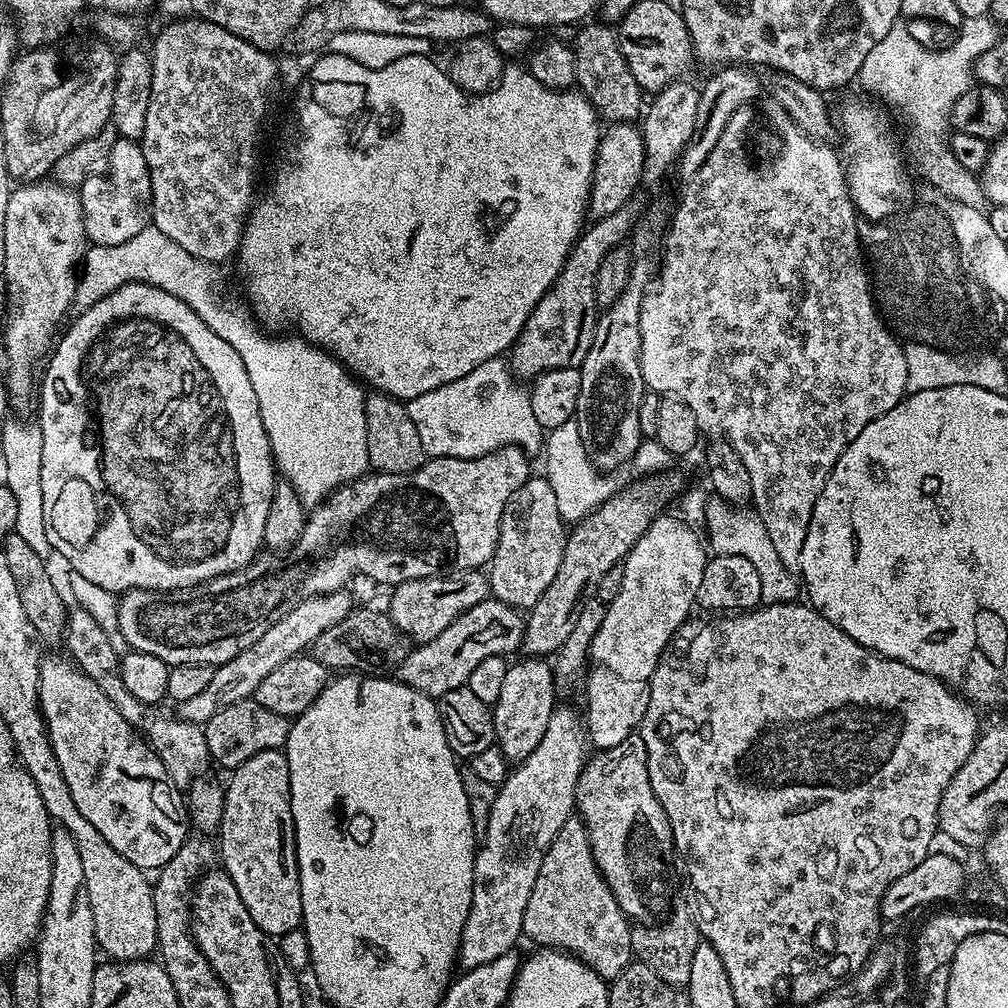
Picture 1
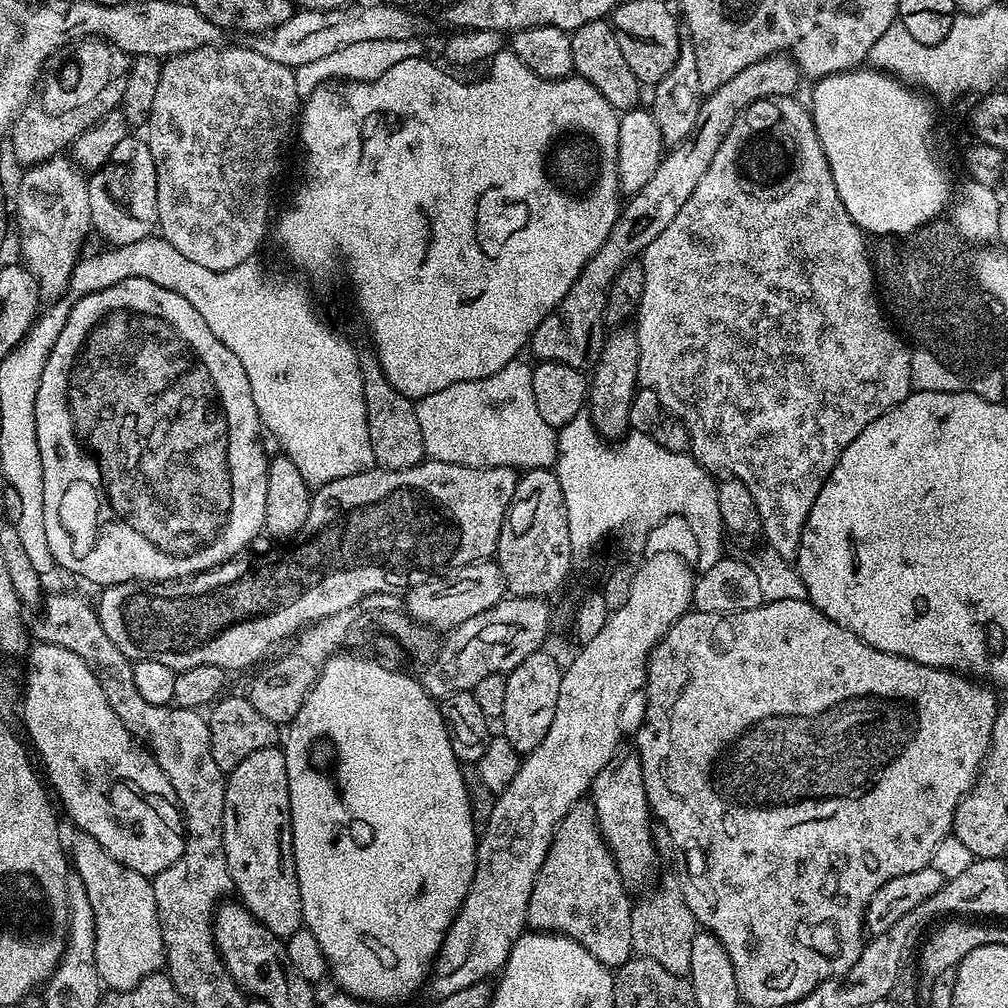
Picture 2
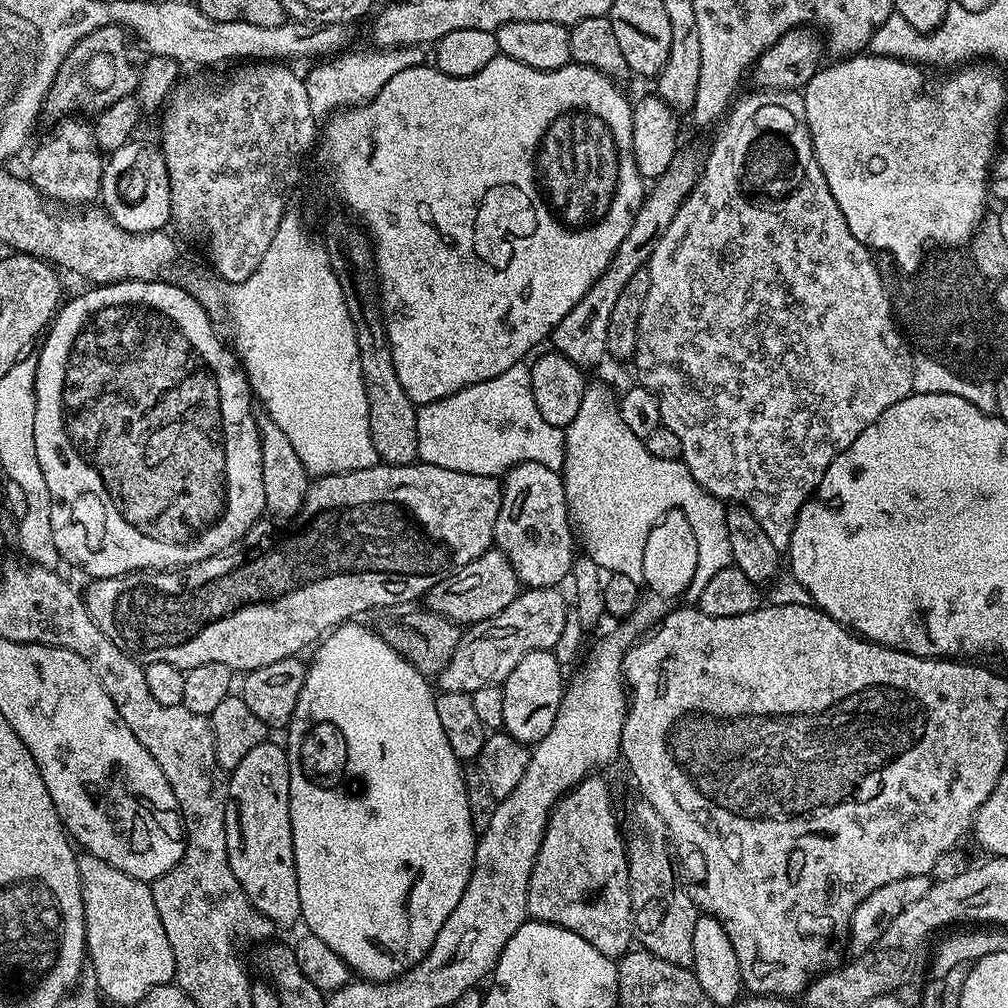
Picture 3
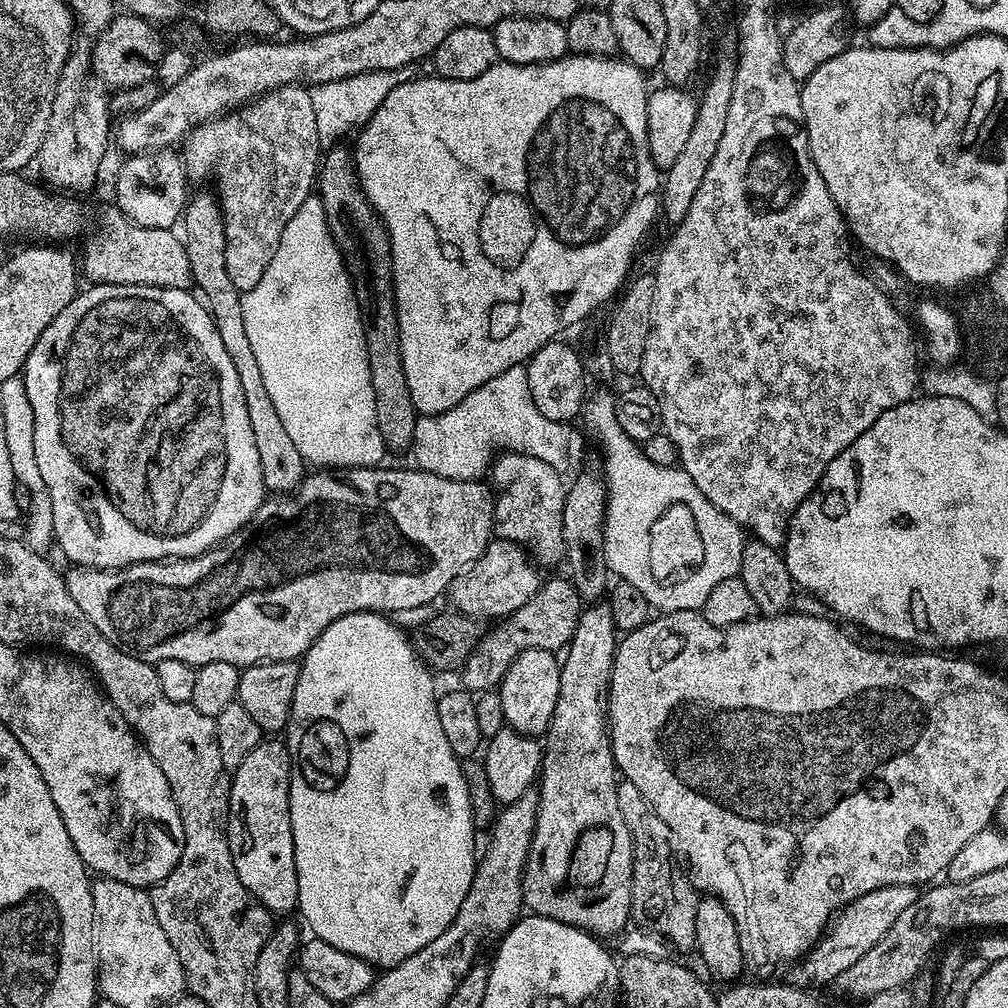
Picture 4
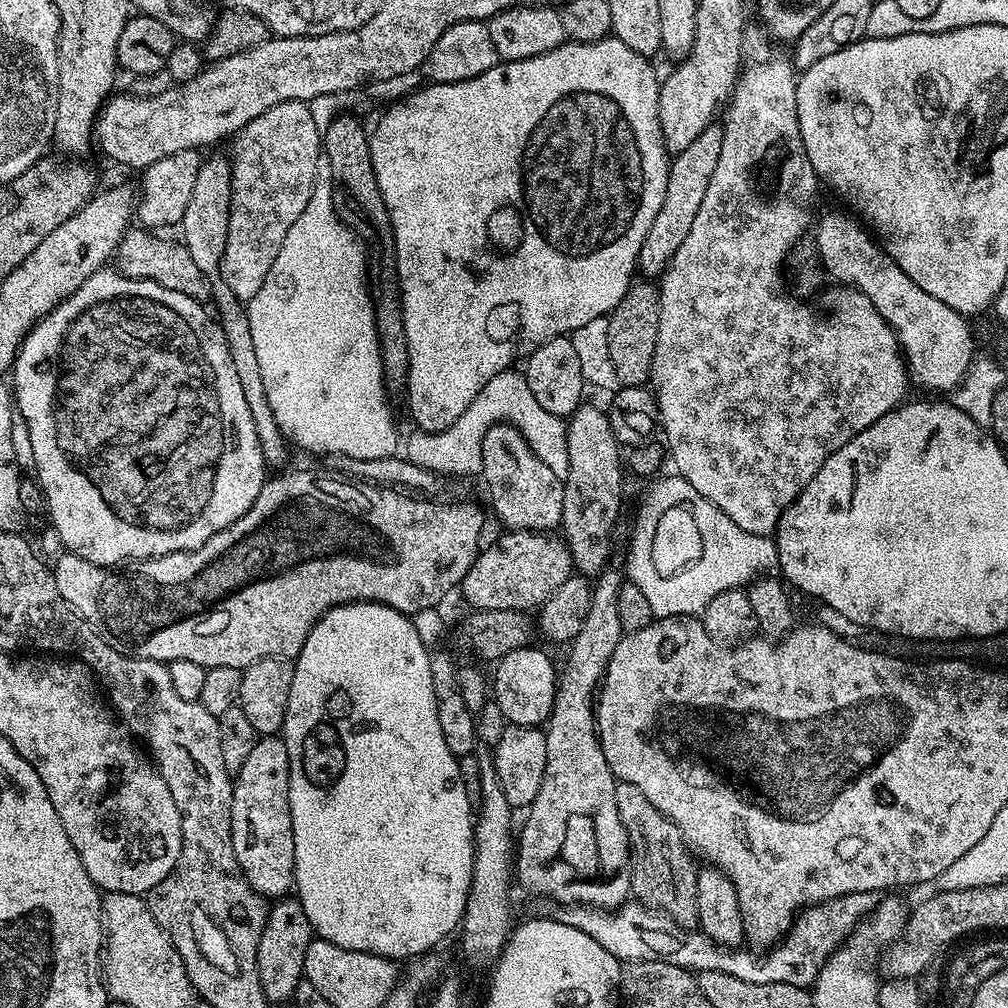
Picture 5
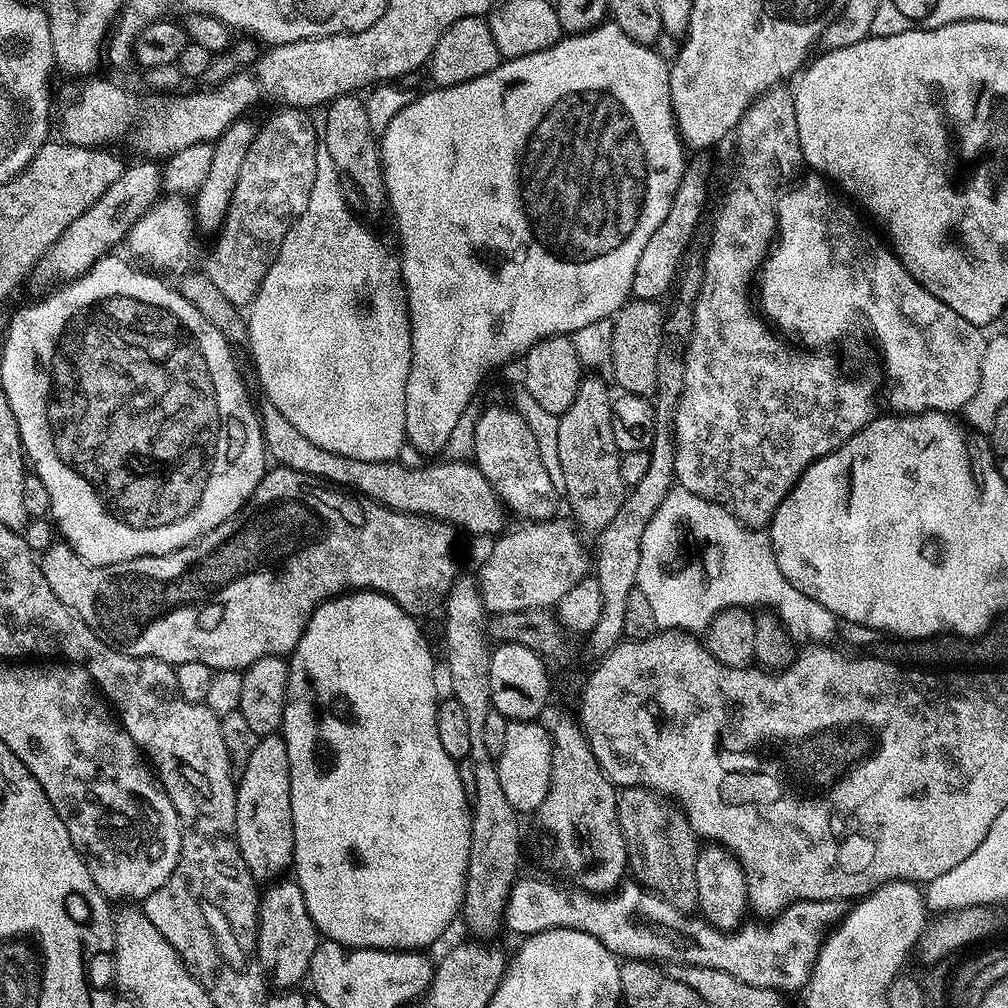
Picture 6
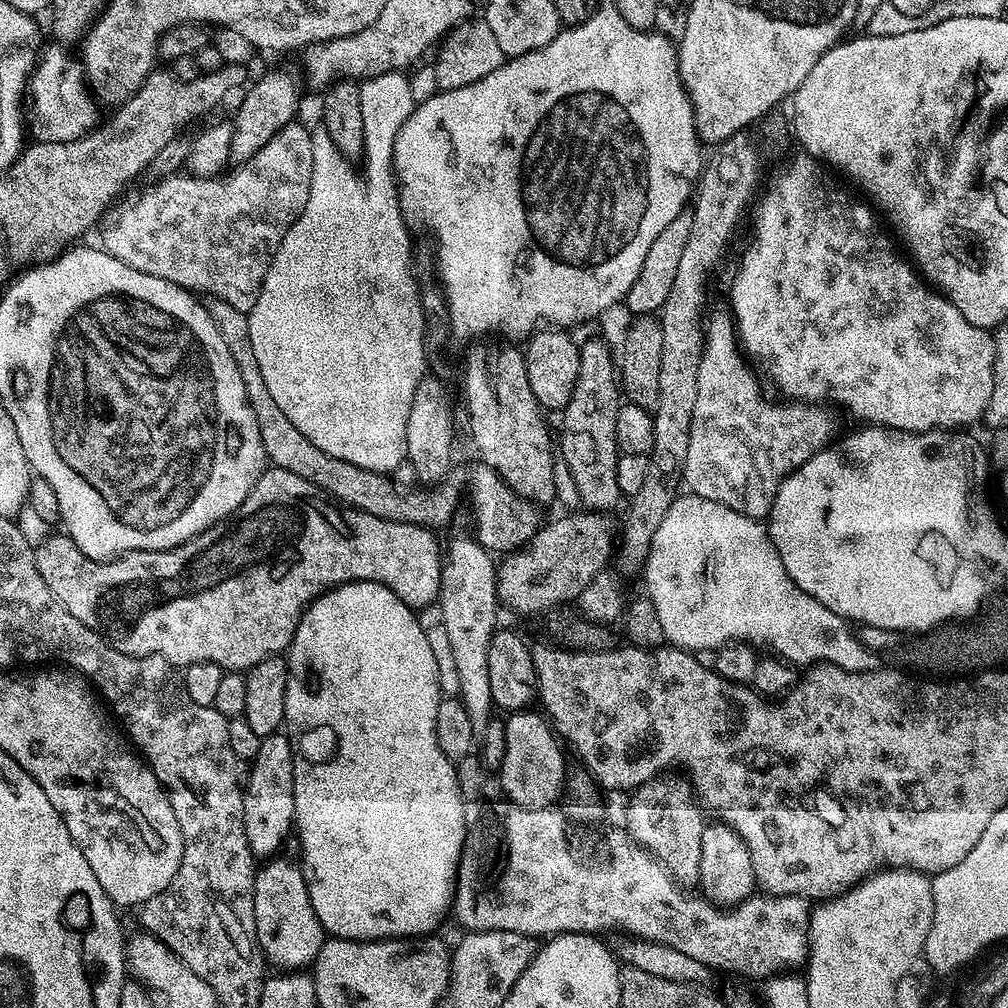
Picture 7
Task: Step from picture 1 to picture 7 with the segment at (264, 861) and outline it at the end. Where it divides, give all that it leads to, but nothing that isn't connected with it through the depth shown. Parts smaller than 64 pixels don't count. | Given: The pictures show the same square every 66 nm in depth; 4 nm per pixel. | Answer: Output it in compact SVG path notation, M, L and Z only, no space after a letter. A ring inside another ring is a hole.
M283 731L261 739L258 754L252 761L248 772L248 784L243 785L244 825L246 842L253 857L272 858L277 855L280 843L294 828L296 811L294 810L294 752L292 742Z

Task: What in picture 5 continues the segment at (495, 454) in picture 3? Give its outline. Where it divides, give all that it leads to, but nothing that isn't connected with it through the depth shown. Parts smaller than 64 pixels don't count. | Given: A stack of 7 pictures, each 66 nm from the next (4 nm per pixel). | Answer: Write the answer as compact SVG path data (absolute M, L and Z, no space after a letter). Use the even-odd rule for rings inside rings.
M508 369L495 375L479 391L479 394L466 408L464 415L450 425L446 431L413 431L404 450L405 459L412 464L436 472L445 478L451 476L476 476L482 466L482 442L492 425L508 423L527 438L527 444L538 458L557 475L569 470L569 450L566 445L567 423L563 417L550 414L535 401L529 382L521 371Z

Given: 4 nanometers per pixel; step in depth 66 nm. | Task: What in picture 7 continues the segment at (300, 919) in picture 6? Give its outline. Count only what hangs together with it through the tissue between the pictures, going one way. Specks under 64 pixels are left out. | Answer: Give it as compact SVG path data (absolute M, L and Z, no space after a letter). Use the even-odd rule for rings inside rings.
M269 859L257 867L256 881L254 882L255 934L258 938L260 950L265 956L265 961L271 967L274 965L277 967L275 969L281 971L297 971L315 963L317 955L328 939L328 935L318 919L318 914L314 913L303 867L296 865L295 868L290 861L280 859Z

